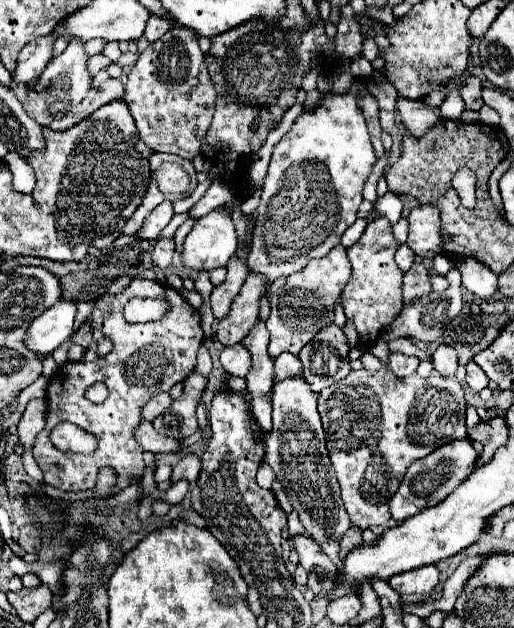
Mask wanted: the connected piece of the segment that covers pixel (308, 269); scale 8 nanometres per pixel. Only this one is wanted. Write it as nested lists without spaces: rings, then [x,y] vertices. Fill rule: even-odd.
[[[341,244],[335,246],[327,256],[309,260],[303,270],[287,278],[285,286],[279,288],[271,298],[271,316],[267,320],[267,330],[271,334],[267,352],[271,354],[271,358],[279,356],[281,352],[299,354],[299,350],[315,336],[315,332],[333,320],[333,304],[343,292],[349,278],[351,262]]]

